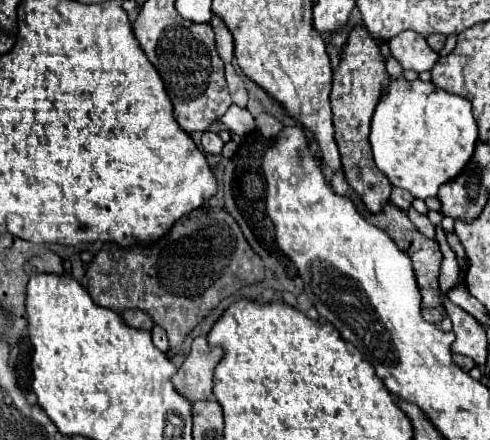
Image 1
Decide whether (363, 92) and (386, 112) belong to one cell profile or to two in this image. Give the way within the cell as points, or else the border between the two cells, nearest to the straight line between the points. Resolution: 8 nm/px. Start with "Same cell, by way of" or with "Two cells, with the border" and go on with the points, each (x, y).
Two cells, with the border (389, 78), (388, 85), (383, 89), (380, 101), (372, 116), (370, 127), (369, 141), (373, 159), (377, 166)

